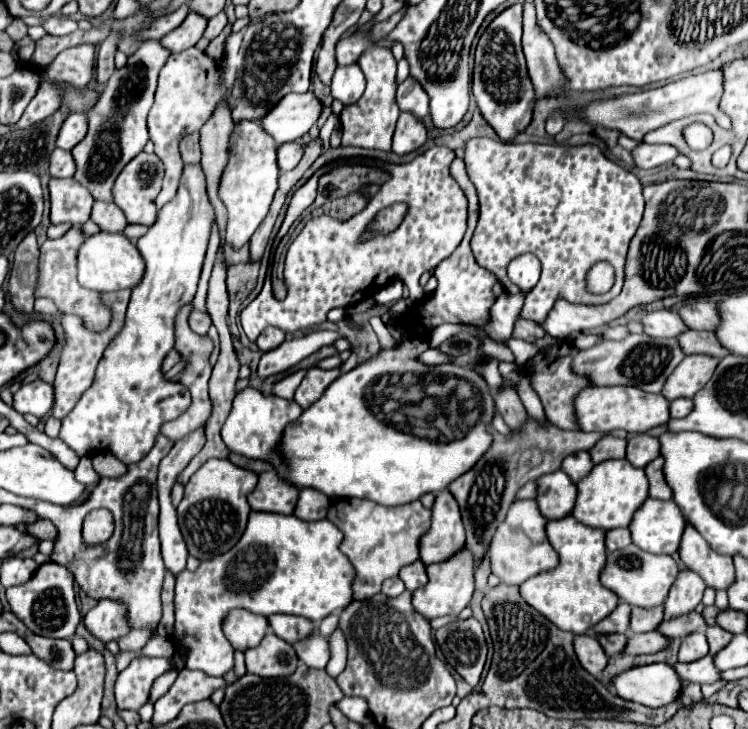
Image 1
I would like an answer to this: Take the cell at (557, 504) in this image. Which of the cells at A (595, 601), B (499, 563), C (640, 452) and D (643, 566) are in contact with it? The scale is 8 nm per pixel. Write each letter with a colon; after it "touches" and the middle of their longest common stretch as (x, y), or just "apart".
A: touches (558, 519)
B: touches (539, 510)
C: apart
D: apart

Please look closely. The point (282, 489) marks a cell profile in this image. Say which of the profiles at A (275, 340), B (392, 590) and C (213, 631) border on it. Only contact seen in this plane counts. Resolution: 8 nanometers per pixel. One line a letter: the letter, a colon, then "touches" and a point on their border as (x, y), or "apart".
A: apart
B: apart
C: touches (272, 512)

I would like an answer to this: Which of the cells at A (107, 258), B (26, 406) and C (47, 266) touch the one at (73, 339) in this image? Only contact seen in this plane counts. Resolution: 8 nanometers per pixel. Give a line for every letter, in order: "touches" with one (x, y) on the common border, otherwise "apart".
A: touches (115, 291)
B: touches (54, 397)
C: touches (82, 323)

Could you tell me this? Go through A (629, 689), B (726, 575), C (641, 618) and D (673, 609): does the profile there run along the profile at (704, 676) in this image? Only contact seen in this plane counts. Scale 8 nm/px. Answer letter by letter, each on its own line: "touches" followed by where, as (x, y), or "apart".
A: touches (677, 674)
B: apart
C: apart
D: apart

